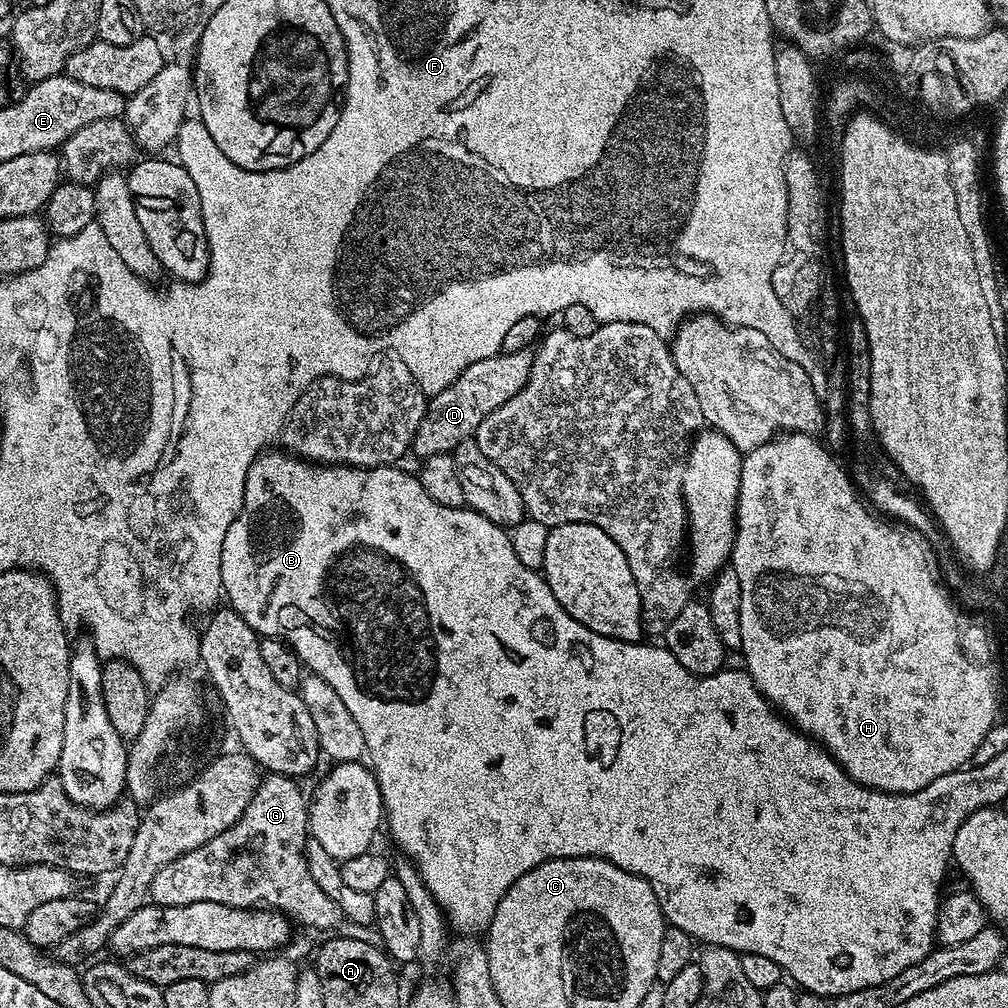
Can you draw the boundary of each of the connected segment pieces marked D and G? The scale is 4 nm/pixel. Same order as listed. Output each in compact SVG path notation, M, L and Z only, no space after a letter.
M527 347L517 352L499 351L482 362L466 366L466 370L462 370L462 374L446 386L446 390L427 401L424 417L422 422L418 422L418 430L412 439L411 455L423 458L434 454L452 454L464 440L473 439L478 426L482 426L482 422L490 418L498 406L510 402L510 398L526 386L535 357L535 351Z
M268 774L256 787L250 806L218 838L210 838L198 850L190 850L190 854L182 854L174 862L162 866L158 874L154 874L151 903L162 906L182 906L190 902L222 902L235 908L254 908L267 906L269 909L283 912L297 925L305 924L308 928L336 928L342 924L340 907L334 898L327 896L318 882L310 876L306 845L310 840L308 830L309 797L299 788L297 781L291 776Z

